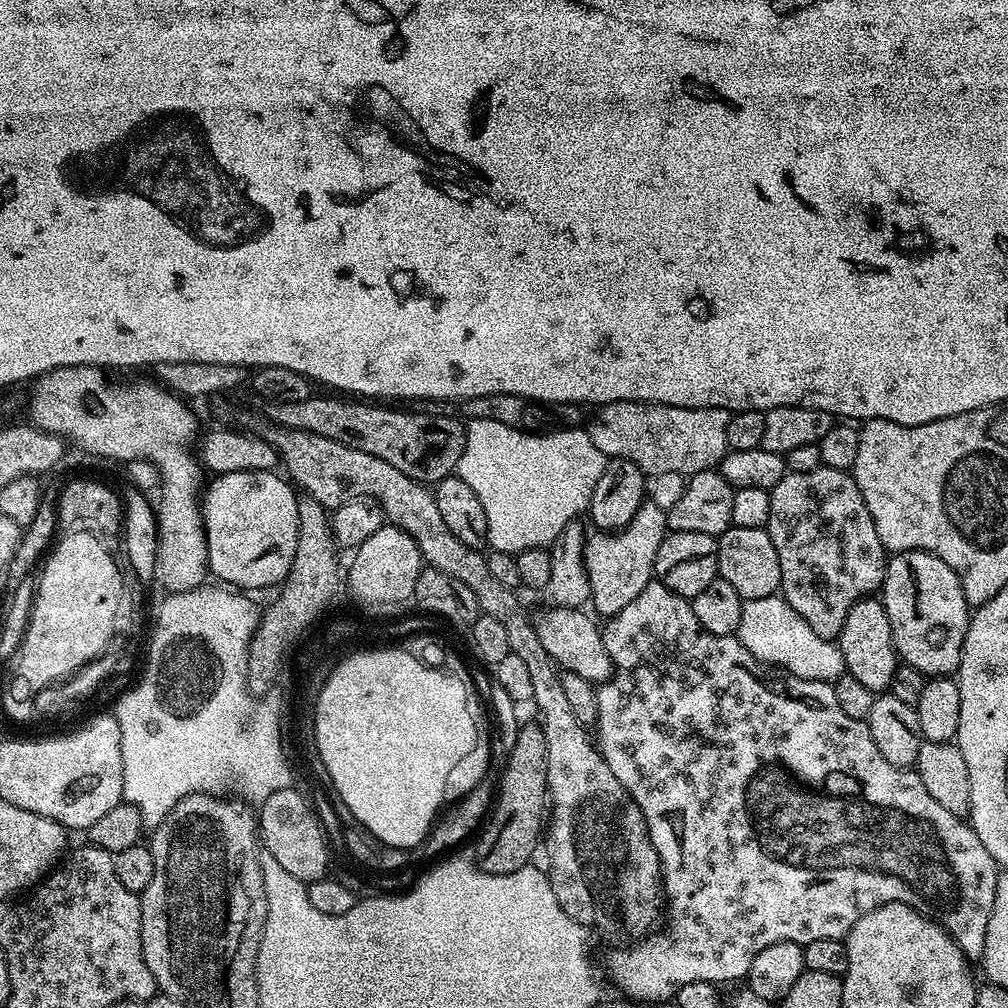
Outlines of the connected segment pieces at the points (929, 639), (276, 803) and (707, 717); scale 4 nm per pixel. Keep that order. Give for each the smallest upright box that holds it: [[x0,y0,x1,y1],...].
[[882,552,970,678],[258,786,329,885],[594,578,1000,1001]]

